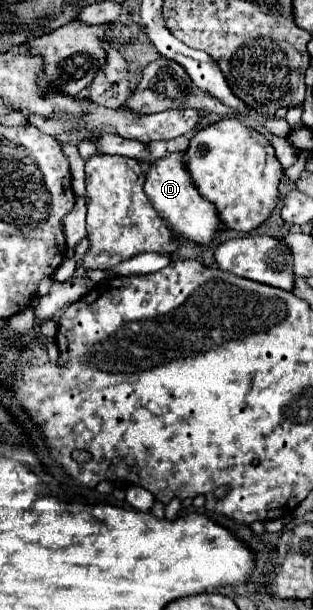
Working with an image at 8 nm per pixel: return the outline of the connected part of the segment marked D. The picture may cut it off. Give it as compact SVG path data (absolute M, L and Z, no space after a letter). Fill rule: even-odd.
M169 154L167 158L159 158L151 164L145 182L145 194L149 196L153 208L163 216L163 220L167 220L167 224L171 224L171 228L189 242L195 242L199 246L209 246L217 230L221 228L217 208L209 200L201 198L197 188L193 186L191 176L185 170L183 154Z

